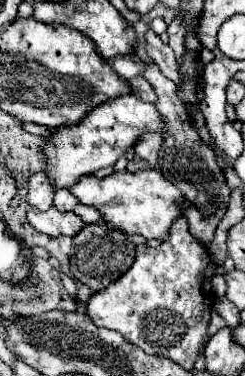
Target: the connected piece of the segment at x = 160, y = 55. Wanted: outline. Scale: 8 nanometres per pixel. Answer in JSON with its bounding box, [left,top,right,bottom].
[147,33,181,87]

